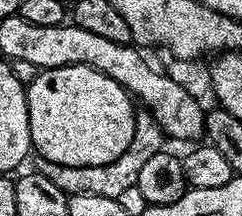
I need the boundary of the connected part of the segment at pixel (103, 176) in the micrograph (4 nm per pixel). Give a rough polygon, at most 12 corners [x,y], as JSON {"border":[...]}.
{"border":[[136,112],[133,143],[113,163],[69,167],[41,156],[34,172],[68,197],[120,197],[137,185],[163,128]]}

